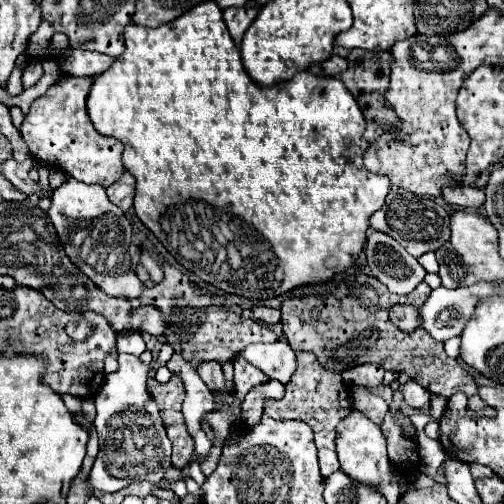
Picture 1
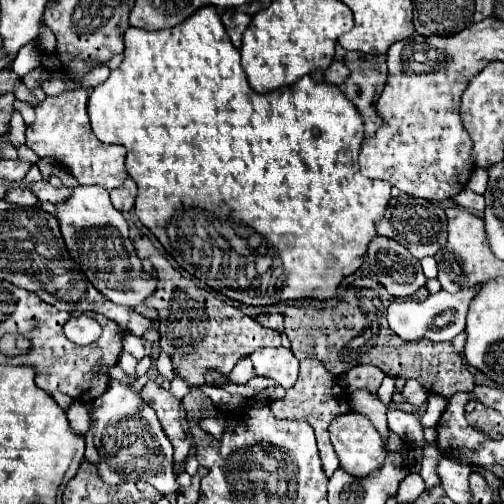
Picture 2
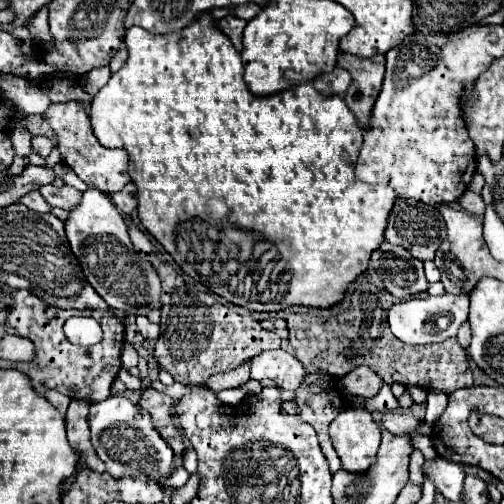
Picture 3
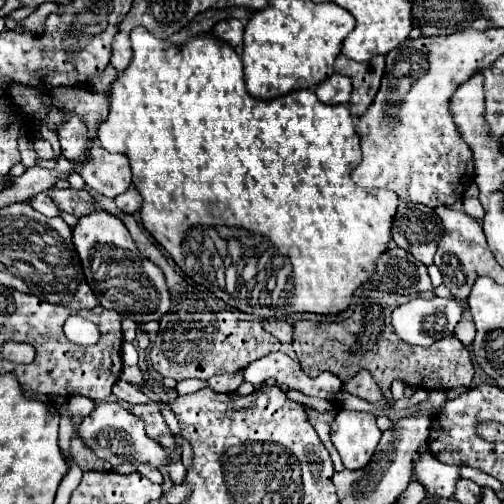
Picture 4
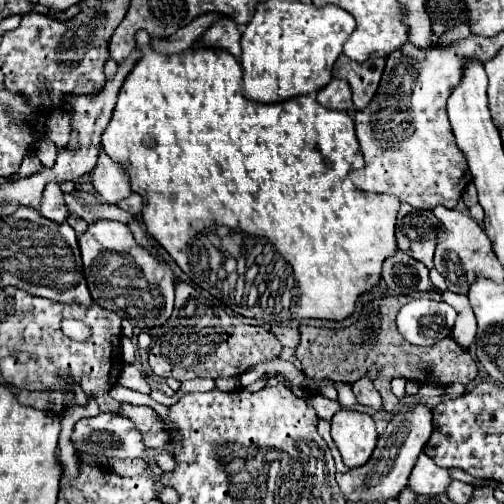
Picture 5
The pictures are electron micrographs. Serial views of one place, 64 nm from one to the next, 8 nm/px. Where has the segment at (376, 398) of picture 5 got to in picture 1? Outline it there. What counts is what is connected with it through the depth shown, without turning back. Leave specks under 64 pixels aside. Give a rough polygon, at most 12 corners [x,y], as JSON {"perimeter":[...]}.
{"perimeter":[[362,364],[342,372],[346,384],[378,386],[380,364]]}

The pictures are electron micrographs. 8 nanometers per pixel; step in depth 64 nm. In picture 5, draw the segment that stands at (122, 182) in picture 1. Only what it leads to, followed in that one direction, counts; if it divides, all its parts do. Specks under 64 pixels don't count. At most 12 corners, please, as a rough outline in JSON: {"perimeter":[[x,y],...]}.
{"perimeter":[[132,192],[120,200],[120,208],[136,216],[142,210],[142,198]]}

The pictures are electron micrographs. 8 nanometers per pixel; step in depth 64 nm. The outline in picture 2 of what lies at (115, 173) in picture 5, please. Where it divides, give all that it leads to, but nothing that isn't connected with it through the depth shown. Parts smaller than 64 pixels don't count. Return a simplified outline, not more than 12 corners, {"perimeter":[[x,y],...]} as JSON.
{"perimeter":[[88,90],[46,96],[26,146],[80,184],[124,184],[126,148],[90,128]]}

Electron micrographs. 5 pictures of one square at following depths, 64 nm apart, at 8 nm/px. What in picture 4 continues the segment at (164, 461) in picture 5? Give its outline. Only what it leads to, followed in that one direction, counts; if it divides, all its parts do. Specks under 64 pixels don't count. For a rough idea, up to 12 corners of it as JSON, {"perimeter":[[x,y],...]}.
{"perimeter":[[182,462],[166,468],[174,484],[183,483],[187,470]]}

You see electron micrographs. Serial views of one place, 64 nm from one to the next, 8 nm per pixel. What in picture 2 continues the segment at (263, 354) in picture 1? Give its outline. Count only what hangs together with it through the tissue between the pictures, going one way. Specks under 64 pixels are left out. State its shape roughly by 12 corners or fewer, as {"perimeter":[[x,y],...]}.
{"perimeter":[[284,346],[258,348],[250,360],[258,376],[290,388],[298,358]]}

